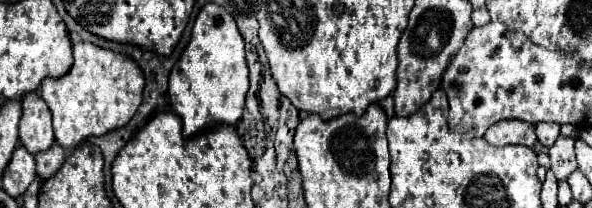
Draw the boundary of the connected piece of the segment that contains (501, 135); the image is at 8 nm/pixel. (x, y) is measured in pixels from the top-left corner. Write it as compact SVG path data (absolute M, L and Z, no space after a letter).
M510 119L510 121L502 121L502 123L496 123L494 127L490 127L486 131L484 139L498 147L502 147L502 145L532 147L536 143L536 133L534 133L534 125L530 125L526 121Z

